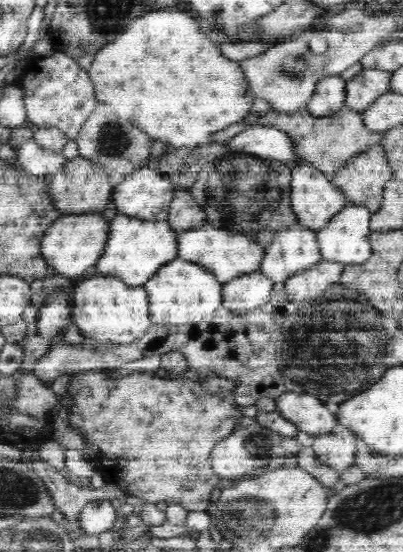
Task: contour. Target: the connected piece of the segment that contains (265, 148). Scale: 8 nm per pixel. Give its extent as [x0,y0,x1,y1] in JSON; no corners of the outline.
[226,123,300,170]

